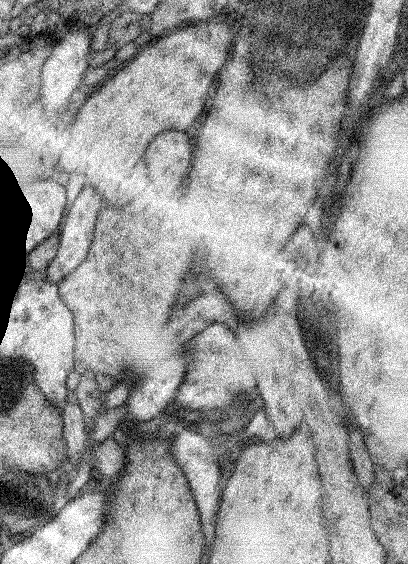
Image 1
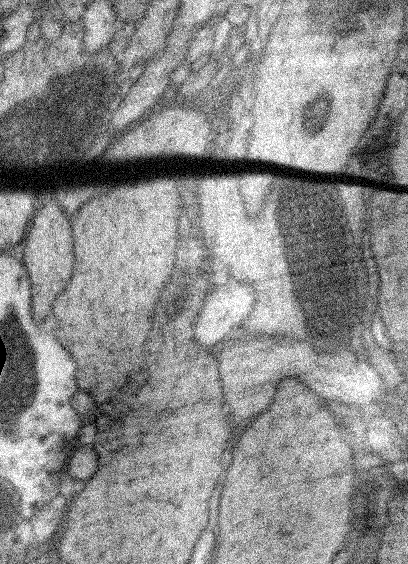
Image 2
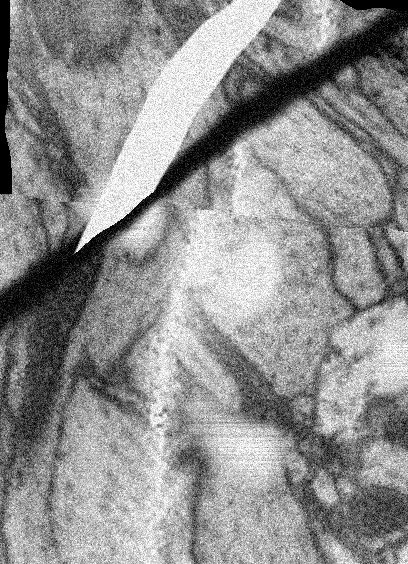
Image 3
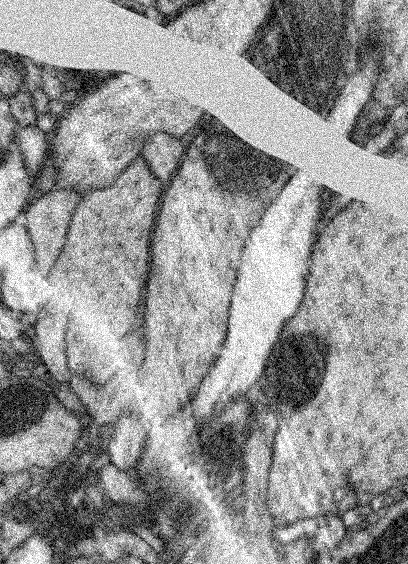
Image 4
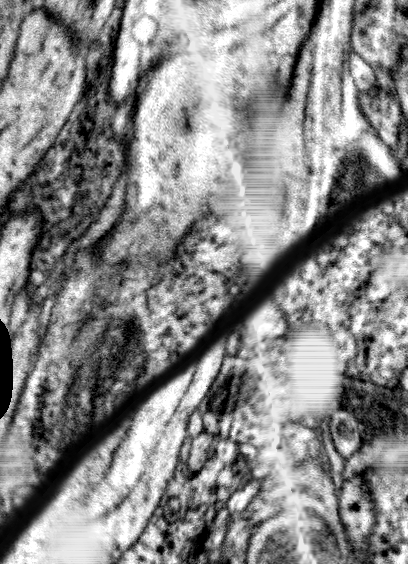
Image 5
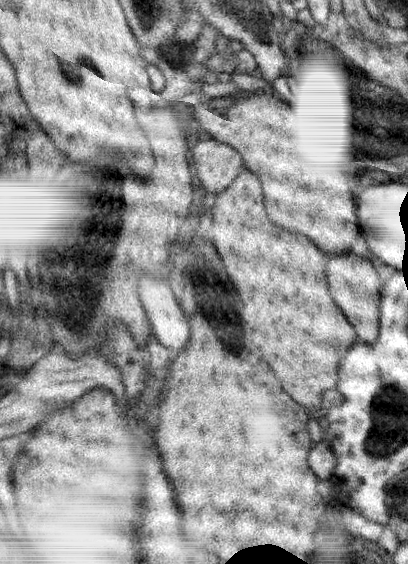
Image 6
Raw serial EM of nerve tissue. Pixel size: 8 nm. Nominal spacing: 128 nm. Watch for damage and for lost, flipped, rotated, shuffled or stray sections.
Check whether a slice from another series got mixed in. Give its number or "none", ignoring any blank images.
5

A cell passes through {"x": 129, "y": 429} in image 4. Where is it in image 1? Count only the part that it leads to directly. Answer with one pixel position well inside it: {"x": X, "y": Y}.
{"x": 192, "y": 453}

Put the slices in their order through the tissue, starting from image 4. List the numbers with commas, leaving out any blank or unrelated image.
4, 1, 3, 2, 6

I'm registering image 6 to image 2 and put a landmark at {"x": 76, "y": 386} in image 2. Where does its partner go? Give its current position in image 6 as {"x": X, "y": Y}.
{"x": 328, "y": 381}

